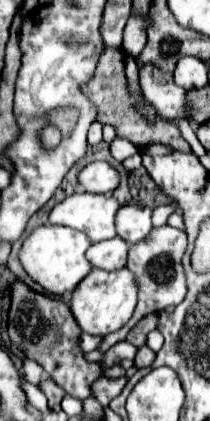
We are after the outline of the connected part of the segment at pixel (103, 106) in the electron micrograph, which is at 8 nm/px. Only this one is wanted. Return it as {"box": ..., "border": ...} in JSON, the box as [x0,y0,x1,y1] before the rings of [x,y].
{"box":[83,48,191,152],"border":[[[105,48],[97,70],[93,74],[93,78],[83,86],[83,94],[97,106],[97,122],[101,122],[103,126],[109,124],[115,128],[119,138],[129,140],[131,144],[135,144],[137,148],[145,146],[145,144],[165,144],[171,146],[177,152],[191,152],[191,146],[181,138],[179,130],[175,126],[171,126],[167,120],[157,118],[157,122],[153,126],[145,124],[141,120],[141,116],[137,114],[135,106],[133,106],[133,98],[127,92],[127,80],[125,80],[125,54],[123,50],[113,50],[113,48]]]}

